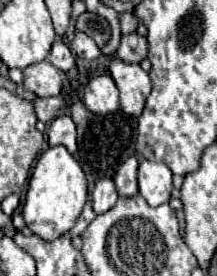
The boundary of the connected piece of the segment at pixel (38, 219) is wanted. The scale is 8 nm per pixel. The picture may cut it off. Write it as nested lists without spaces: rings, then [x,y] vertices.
[[[57,145],[41,153],[33,169],[25,205],[23,205],[25,225],[41,239],[53,241],[61,235],[67,235],[73,229],[77,217],[81,215],[85,201],[87,201],[87,179],[85,179],[81,165],[69,155],[69,151]]]

